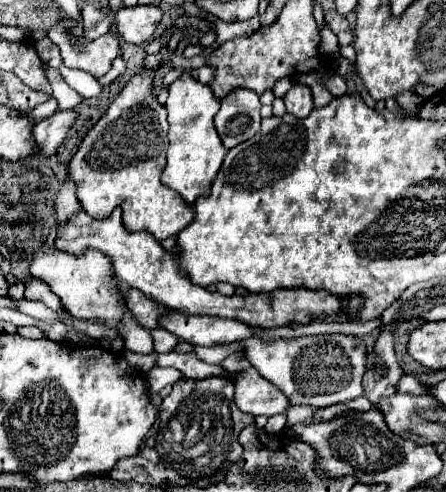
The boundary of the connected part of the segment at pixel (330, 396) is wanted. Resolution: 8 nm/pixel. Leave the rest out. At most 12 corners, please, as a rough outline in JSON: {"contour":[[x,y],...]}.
{"contour":[[344,334],[240,342],[290,404],[362,396],[366,346]]}

